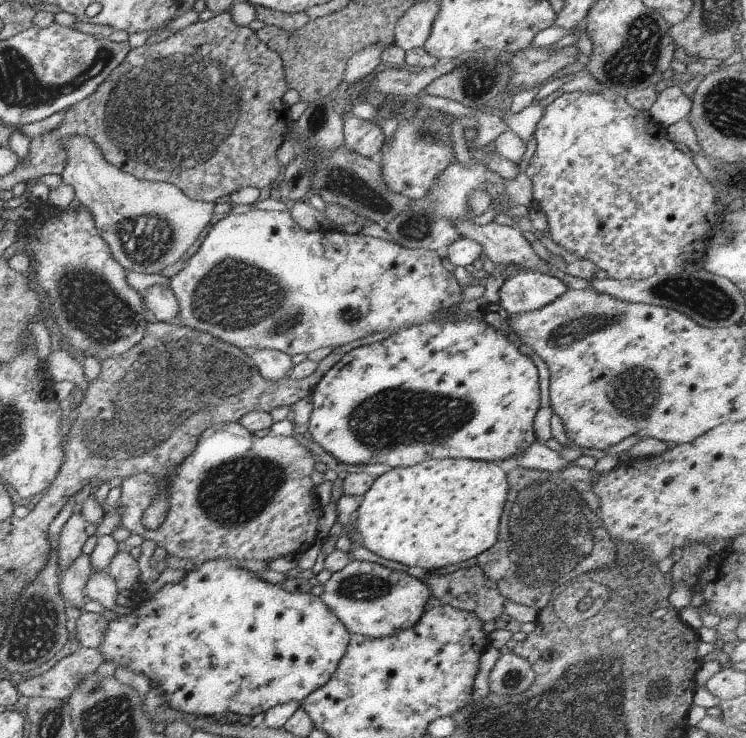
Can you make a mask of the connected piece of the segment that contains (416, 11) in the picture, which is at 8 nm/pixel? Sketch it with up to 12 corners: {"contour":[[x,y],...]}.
{"contour":[[411,4],[396,21],[393,42],[423,47],[439,6]]}

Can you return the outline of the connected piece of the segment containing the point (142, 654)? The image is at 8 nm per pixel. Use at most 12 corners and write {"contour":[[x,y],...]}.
{"contour":[[238,560],[107,622],[104,662],[184,714],[301,703],[351,635]]}

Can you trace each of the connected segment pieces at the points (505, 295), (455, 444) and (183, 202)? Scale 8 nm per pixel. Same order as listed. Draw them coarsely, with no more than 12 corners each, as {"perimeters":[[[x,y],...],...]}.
{"perimeters":[[[528,271],[503,282],[498,304],[525,313],[568,291],[560,278]],[[482,314],[352,349],[311,391],[340,462],[506,460],[538,368]],[[63,144],[66,184],[125,270],[162,274],[215,203]]]}

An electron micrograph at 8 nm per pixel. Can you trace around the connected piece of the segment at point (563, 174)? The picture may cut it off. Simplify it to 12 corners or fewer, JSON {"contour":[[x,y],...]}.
{"contour":[[576,91],[526,174],[556,244],[680,273],[726,204],[625,97]]}

